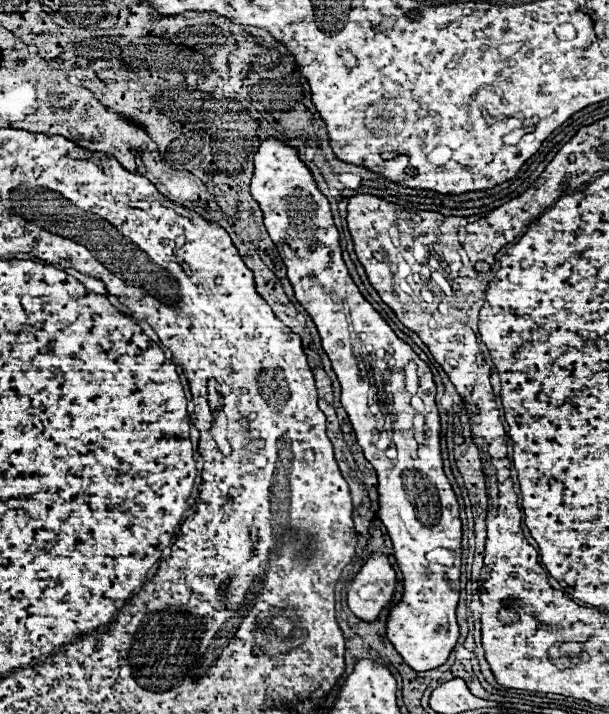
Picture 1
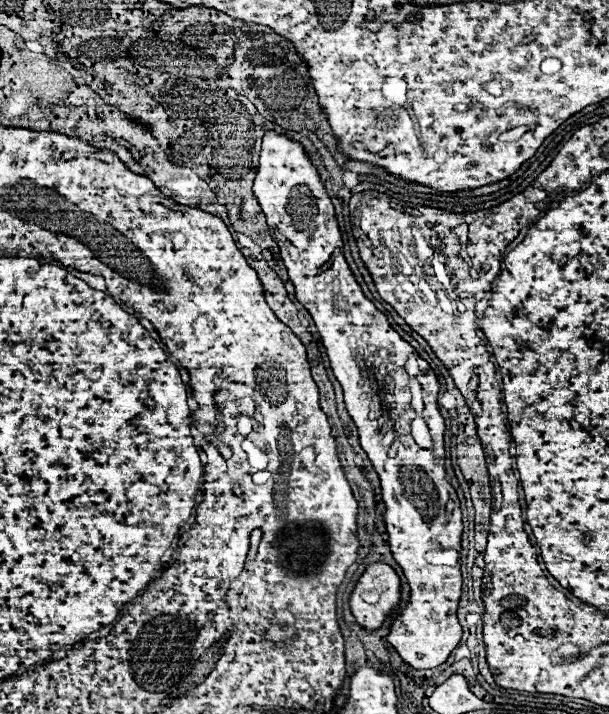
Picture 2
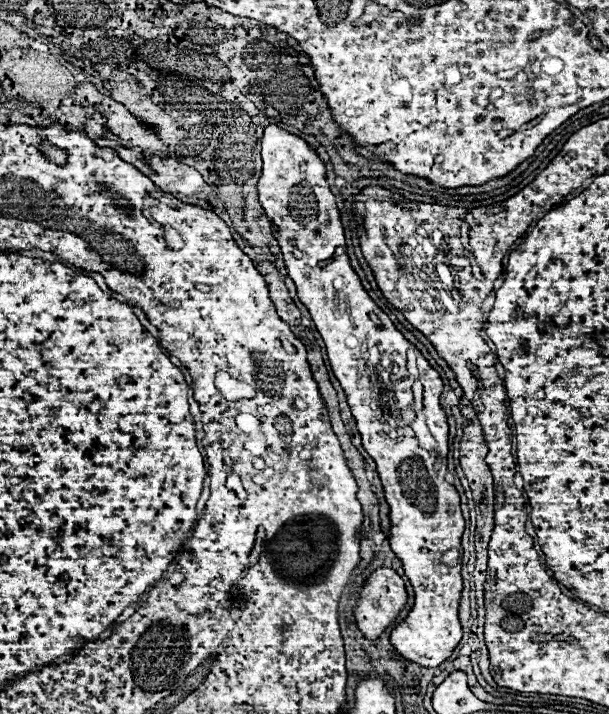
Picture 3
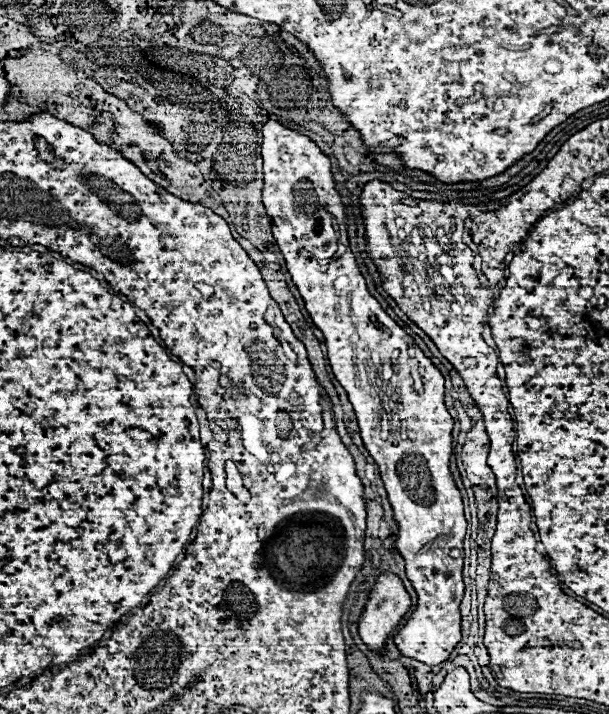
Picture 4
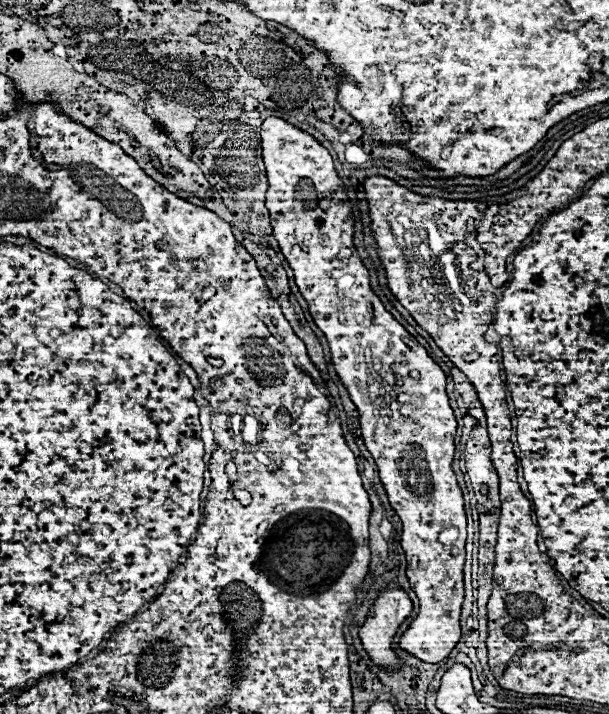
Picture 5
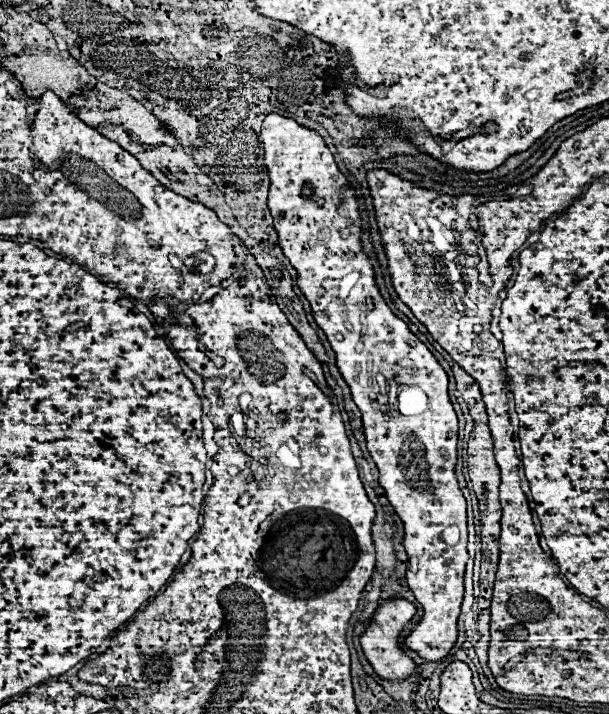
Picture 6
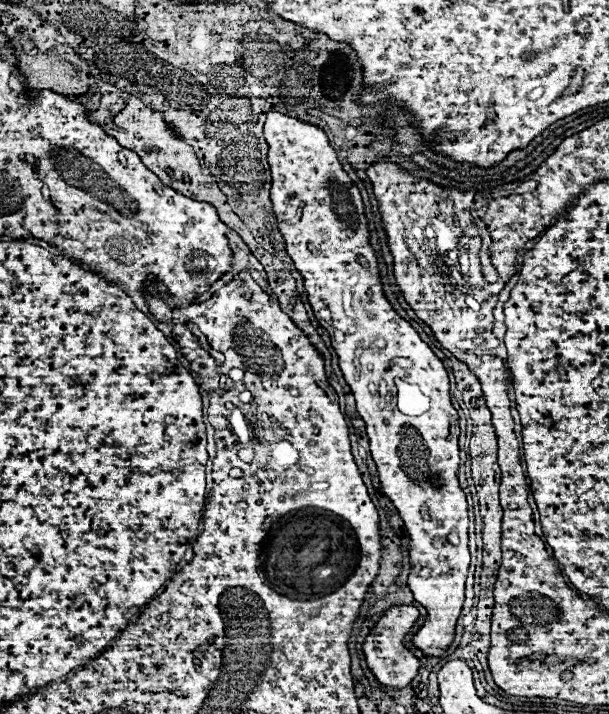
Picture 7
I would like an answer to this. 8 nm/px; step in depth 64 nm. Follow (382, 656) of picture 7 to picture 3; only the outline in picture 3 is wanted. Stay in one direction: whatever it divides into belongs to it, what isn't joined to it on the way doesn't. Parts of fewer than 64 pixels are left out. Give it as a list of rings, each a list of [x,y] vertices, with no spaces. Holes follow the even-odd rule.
[[[376,568],[364,582],[354,606],[356,624],[368,640],[376,640],[406,604],[406,588],[392,568]]]

